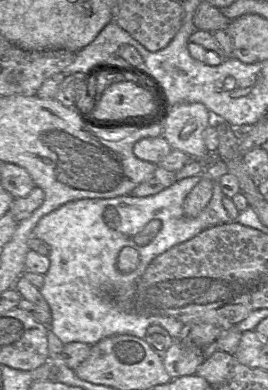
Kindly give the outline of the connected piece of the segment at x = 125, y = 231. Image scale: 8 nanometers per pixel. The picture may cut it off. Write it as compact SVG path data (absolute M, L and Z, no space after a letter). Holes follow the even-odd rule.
M203 172L176 181L161 192L146 197L124 195L106 199L76 200L62 205L38 221L32 233L48 244L50 260L50 267L44 275L44 284L39 291L50 307L50 330L63 344L81 342L92 346L104 338L119 334L132 335L145 341L146 330L151 325L163 327L174 340L178 338L185 324L173 317L143 316L122 311L115 304L114 293L123 287L131 287L142 276L151 261L170 248L192 239L210 227L234 221L223 206L224 195L218 180L213 181L213 195L204 210L195 218L188 218L184 215L183 202L202 178ZM152 220L161 221L161 229L149 244L138 245L135 242L135 236ZM124 247L134 248L140 256L138 267L126 274L121 273L116 266L118 255Z

